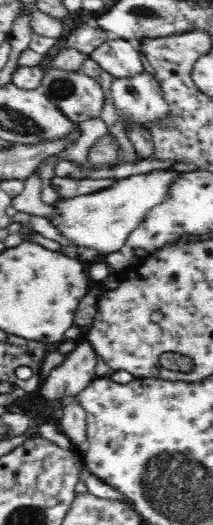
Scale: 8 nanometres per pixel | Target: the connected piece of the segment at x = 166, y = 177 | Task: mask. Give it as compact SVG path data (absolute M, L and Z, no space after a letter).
M173 169L153 170L126 177L96 192L57 198L51 204L49 221L59 231L59 235L69 239L75 248L99 251L101 257L113 251L125 250L129 234L143 221L149 208L164 198L176 173Z

